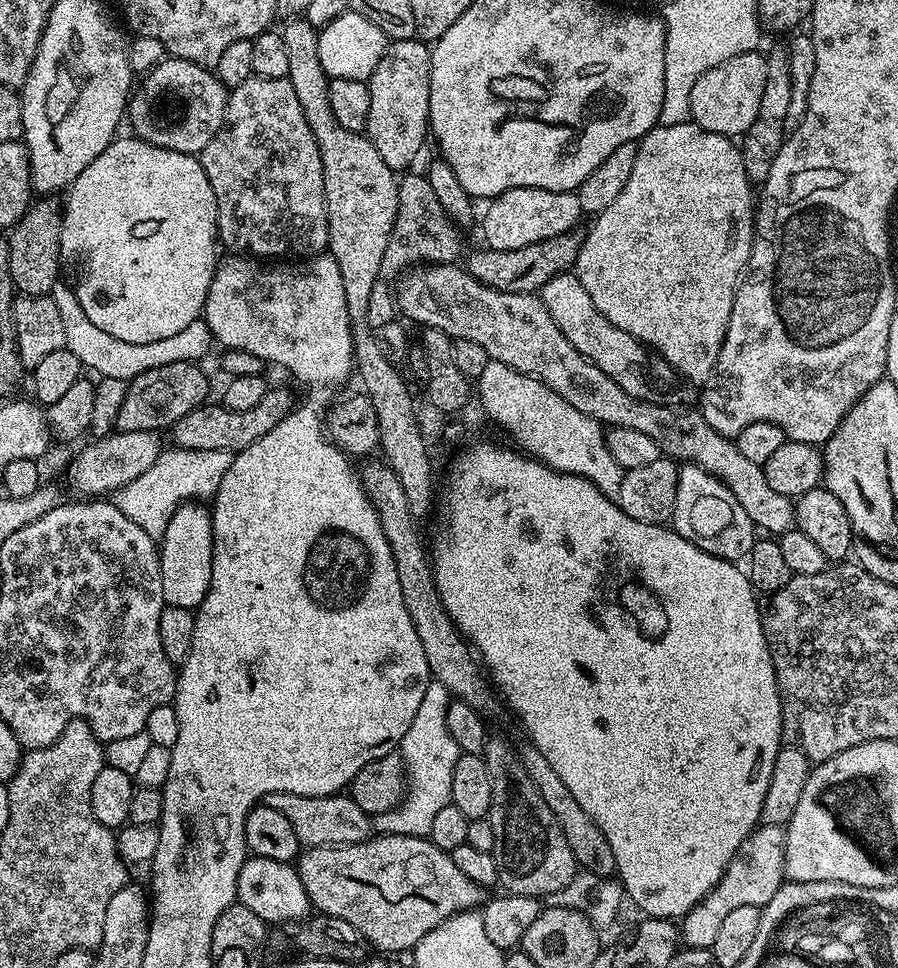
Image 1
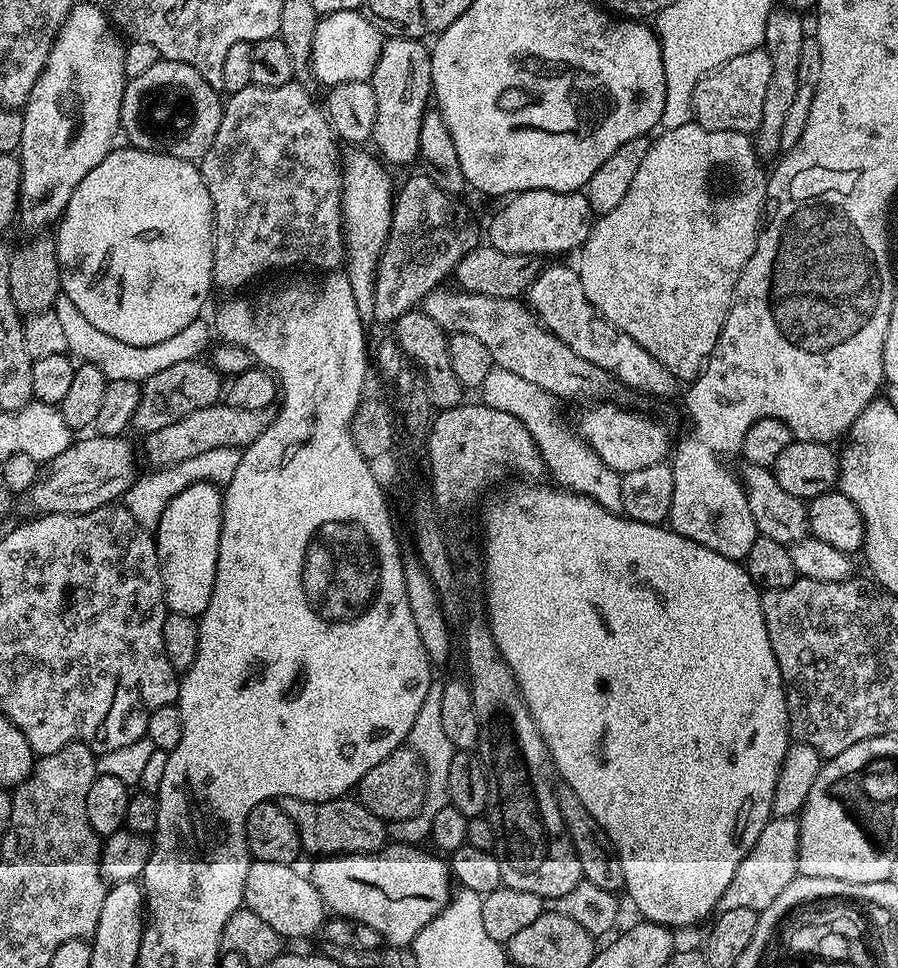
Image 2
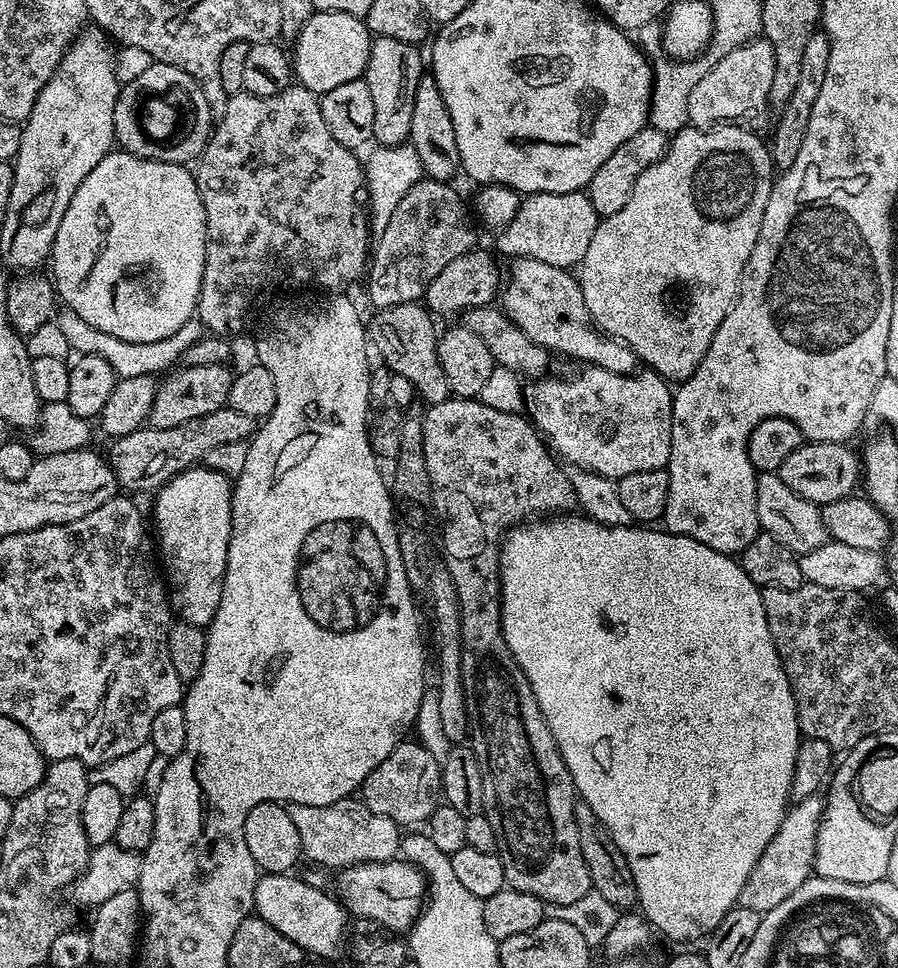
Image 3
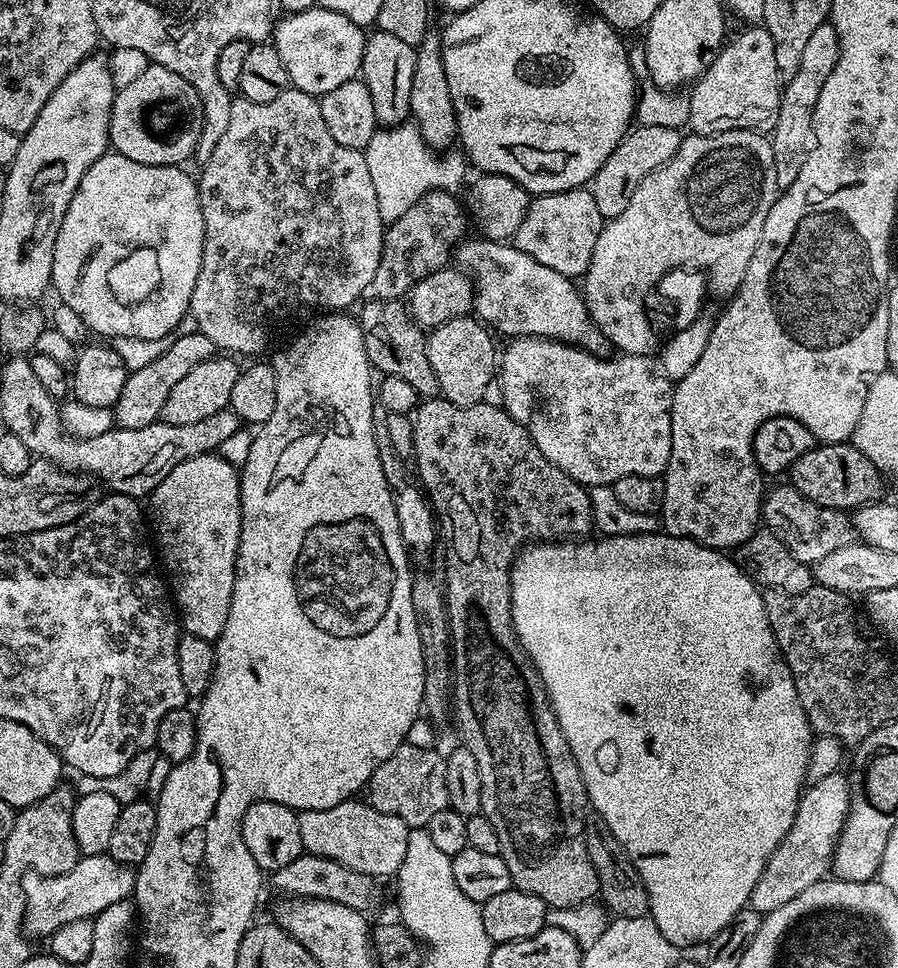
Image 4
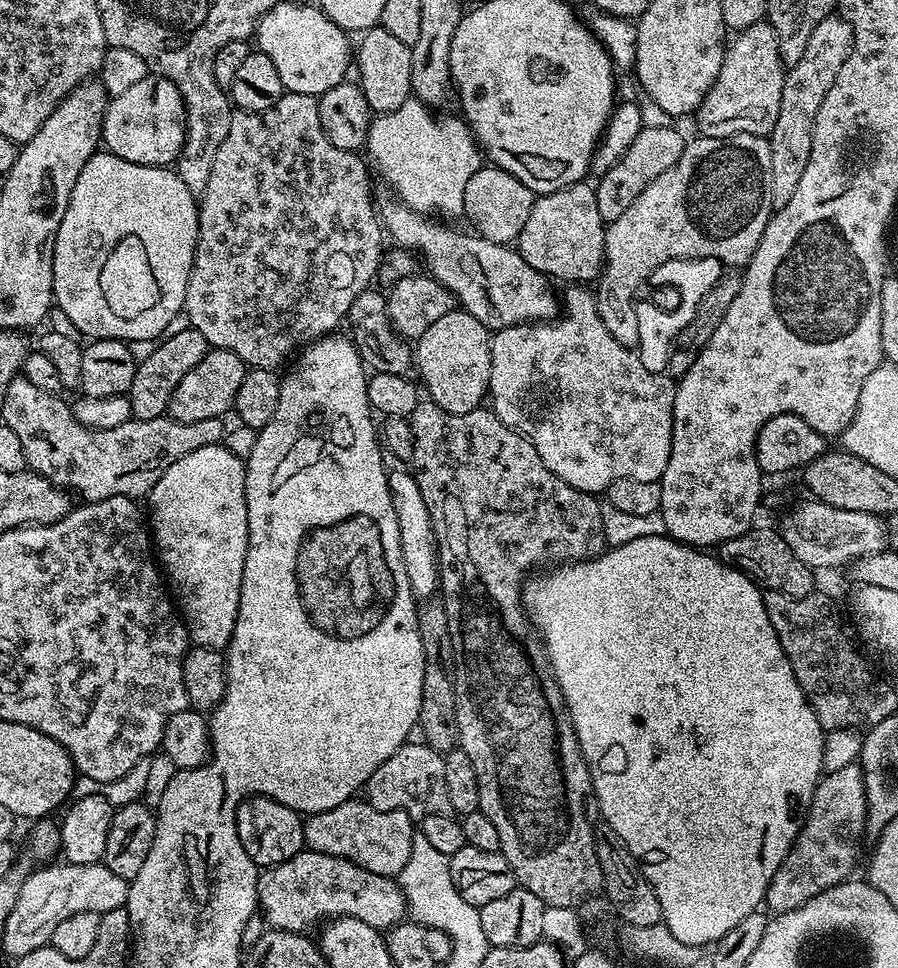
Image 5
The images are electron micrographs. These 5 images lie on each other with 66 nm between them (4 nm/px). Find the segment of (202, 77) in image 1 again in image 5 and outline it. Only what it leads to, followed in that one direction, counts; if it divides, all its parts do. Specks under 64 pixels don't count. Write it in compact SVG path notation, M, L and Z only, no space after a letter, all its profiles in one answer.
M150 74L137 85L133 85L133 88L126 90L125 93L109 99L107 110L103 116L101 141L107 151L112 152L118 158L125 159L126 162L155 168L169 167L180 156L186 132L187 112L181 92L168 79Z

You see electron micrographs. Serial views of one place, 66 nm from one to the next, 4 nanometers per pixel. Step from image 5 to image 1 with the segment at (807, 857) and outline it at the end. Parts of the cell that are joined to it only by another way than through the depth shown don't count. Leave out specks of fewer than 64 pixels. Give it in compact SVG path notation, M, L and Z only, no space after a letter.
M761 823L756 831L751 832L726 866L722 878L706 898L697 902L682 917L682 940L690 948L711 949L722 921L734 910L742 906L763 908L778 894L780 885L785 883L784 875L784 833L785 829L778 824Z

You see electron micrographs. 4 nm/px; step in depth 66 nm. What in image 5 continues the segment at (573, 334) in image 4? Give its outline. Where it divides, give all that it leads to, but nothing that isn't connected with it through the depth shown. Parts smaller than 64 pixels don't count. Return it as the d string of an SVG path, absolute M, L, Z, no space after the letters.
M391 199L378 204L380 226L387 239L395 247L413 254L419 253L421 248L424 251L423 267L424 264L428 267L425 268L427 275L446 286L446 290L455 296L457 305L463 311L474 314L482 326L499 330L515 324L548 322L557 315L558 296L552 293L549 277L534 270L534 266L530 266L530 262L526 262L515 247L495 244L468 230L455 232L434 221L437 219L415 212L403 200Z

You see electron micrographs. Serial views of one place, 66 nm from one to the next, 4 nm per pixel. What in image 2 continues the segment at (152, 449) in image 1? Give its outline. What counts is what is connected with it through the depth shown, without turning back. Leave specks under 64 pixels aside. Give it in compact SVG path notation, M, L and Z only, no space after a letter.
M88 434L85 440L77 439L70 445L66 450L62 450L62 454L58 454L58 458L47 461L46 467L41 471L37 481L28 489L26 493L26 499L32 503L33 513L36 514L47 514L53 512L54 514L82 514L83 512L89 512L95 508L105 507L113 502L119 501L123 497L124 493L130 490L130 486L137 480L138 471L136 472L136 456L138 460L138 452L132 449L132 444L128 441L128 438L124 436L101 436L99 434Z

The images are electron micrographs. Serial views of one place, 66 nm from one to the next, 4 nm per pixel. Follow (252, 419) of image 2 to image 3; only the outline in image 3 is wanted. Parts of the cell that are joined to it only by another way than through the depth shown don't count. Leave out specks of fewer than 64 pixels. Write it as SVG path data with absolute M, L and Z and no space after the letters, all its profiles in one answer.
M225 406L214 410L214 414L202 414L202 418L182 422L182 426L139 428L134 430L134 434L126 434L111 441L110 463L116 475L116 483L121 489L129 488L124 489L129 493L151 493L153 490L159 490L179 472L185 472L186 469L203 462L210 450L229 442L248 440L257 427L257 421L252 420L250 414L242 414Z

